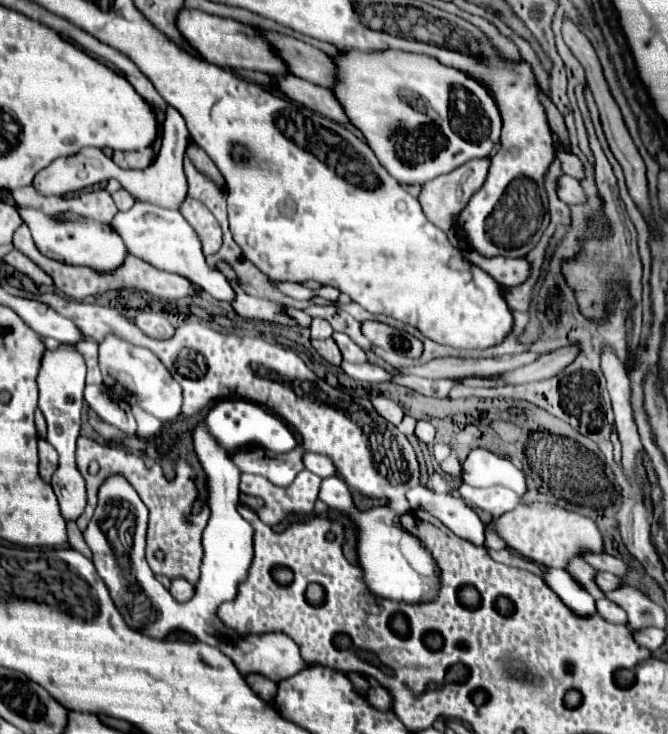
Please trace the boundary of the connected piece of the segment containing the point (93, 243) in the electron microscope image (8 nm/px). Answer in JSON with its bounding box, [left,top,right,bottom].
[18,207,126,273]

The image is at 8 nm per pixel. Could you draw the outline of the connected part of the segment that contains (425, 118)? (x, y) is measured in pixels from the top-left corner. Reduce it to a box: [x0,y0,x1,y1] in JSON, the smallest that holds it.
[334,51,502,183]

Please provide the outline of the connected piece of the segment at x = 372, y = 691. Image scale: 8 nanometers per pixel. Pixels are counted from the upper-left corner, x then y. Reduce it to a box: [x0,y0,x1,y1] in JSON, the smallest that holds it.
[366,685,392,711]

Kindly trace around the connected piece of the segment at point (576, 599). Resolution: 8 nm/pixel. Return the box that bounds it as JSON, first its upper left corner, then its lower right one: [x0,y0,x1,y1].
[544,569,596,615]

